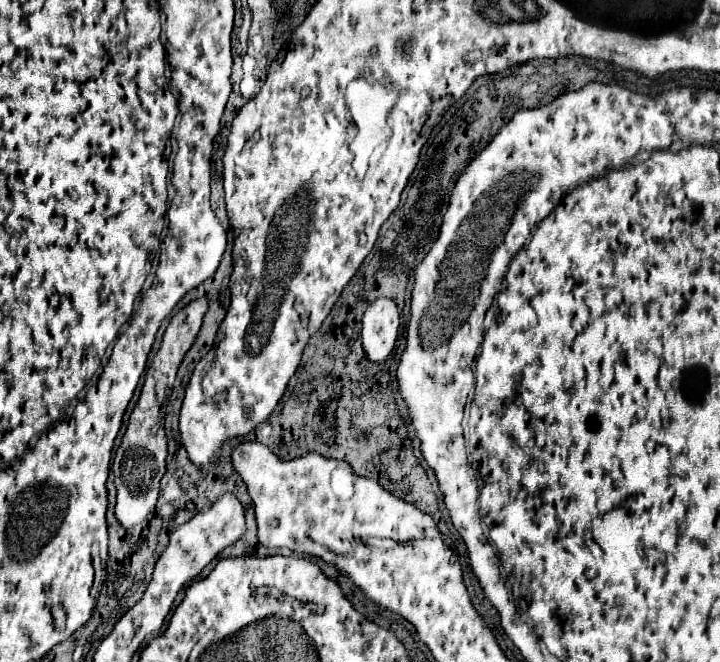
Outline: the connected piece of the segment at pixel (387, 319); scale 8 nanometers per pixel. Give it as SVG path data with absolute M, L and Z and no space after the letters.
M379 298L368 306L362 319L362 345L370 361L382 363L394 351L401 318L390 298Z

